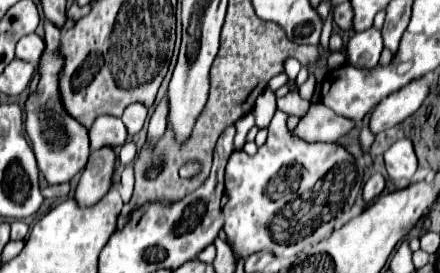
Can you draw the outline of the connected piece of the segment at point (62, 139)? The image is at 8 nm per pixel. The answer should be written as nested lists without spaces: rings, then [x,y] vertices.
[[[50,21],[44,23],[44,41],[46,53],[40,59],[40,75],[42,75],[40,87],[26,101],[26,133],[32,139],[34,155],[42,175],[50,185],[60,185],[68,183],[76,173],[80,173],[86,167],[90,147],[88,147],[88,129],[80,127],[80,123],[76,123],[76,119],[72,119],[64,111],[58,97],[58,73],[62,67],[62,57],[58,53],[60,29]]]

